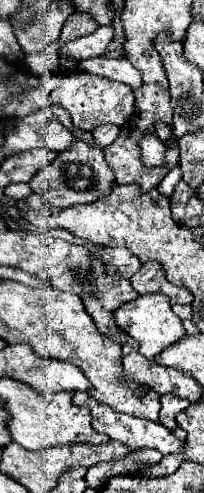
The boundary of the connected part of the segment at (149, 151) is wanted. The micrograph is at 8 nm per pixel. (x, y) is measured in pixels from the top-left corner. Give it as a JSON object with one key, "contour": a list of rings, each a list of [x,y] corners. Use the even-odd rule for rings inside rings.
{"contour":[[[144,133],[144,137],[140,139],[140,147],[142,147],[142,153],[140,153],[140,159],[144,163],[144,167],[148,169],[158,169],[158,167],[164,167],[166,161],[164,161],[164,143],[156,137],[156,133]]]}

